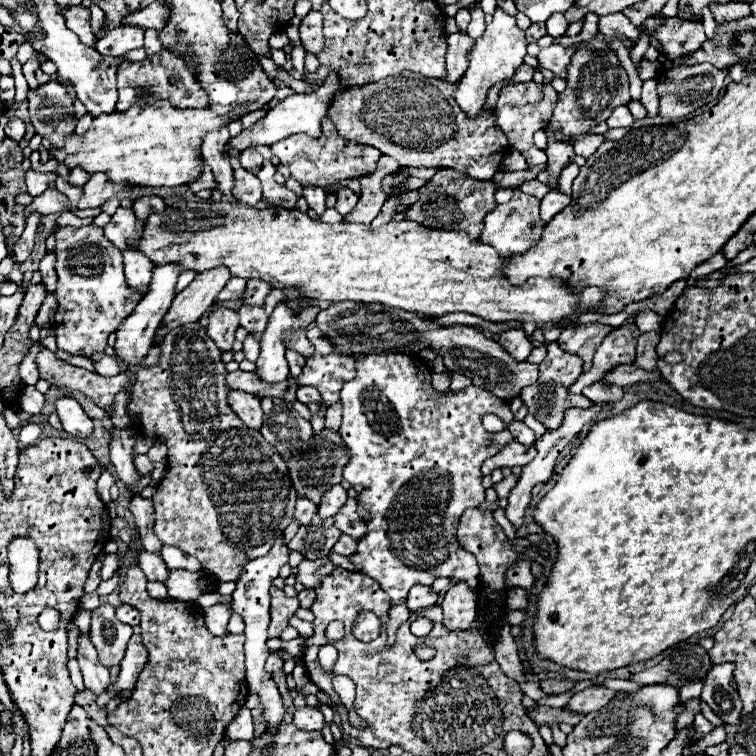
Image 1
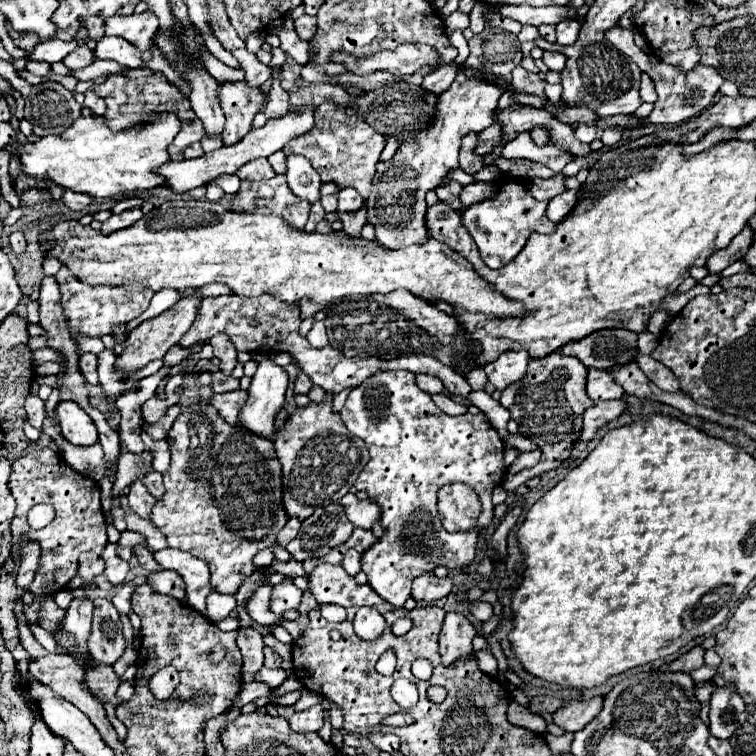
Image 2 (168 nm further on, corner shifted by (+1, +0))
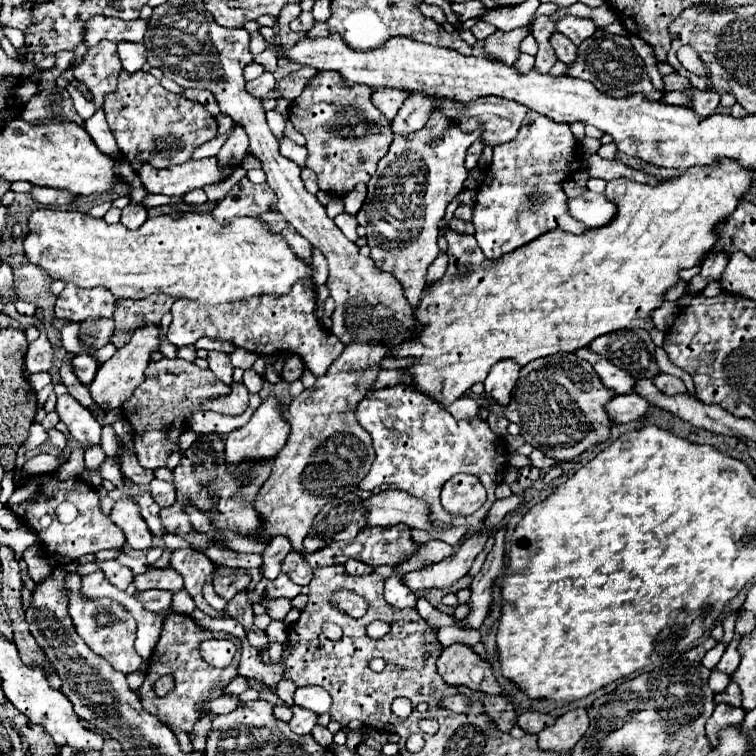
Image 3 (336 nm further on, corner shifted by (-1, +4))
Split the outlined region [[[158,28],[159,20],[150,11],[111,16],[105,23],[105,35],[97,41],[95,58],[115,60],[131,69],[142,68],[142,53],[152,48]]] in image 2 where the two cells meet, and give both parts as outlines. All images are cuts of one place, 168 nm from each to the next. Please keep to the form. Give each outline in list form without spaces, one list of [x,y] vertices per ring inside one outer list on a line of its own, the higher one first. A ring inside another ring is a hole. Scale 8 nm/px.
[[[145,11],[142,14],[111,16],[105,23],[105,35],[120,36],[144,53],[152,48],[158,28],[159,20],[150,11]]]
[[[104,35],[97,41],[96,49],[93,52],[95,58],[102,60],[115,60],[117,63],[129,68],[142,68],[142,51],[139,51],[134,44],[123,40],[120,36]]]

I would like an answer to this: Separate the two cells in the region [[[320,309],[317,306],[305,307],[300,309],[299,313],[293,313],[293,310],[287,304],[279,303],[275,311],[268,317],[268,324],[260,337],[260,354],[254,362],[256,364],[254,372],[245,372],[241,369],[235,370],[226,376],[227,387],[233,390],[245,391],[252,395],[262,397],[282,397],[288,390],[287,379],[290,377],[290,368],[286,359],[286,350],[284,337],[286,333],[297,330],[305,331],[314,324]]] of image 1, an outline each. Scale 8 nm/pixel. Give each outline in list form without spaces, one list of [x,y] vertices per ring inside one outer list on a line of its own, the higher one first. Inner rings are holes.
[[[279,303],[278,306],[276,306],[271,317],[268,317],[268,324],[263,331],[262,337],[259,338],[260,354],[256,362],[254,362],[256,364],[254,372],[260,380],[263,380],[266,384],[277,384],[289,379],[290,368],[286,359],[286,350],[288,349],[285,348],[283,338],[286,336],[286,333],[297,330],[305,331],[308,329],[310,325],[314,324],[314,320],[316,320],[319,312],[320,309],[318,305],[300,309],[297,314],[293,313],[293,310],[291,310],[287,304]]]
[[[235,370],[226,376],[227,387],[233,390],[245,391],[262,397],[282,397],[288,390],[287,381],[277,384],[266,384],[255,372]]]

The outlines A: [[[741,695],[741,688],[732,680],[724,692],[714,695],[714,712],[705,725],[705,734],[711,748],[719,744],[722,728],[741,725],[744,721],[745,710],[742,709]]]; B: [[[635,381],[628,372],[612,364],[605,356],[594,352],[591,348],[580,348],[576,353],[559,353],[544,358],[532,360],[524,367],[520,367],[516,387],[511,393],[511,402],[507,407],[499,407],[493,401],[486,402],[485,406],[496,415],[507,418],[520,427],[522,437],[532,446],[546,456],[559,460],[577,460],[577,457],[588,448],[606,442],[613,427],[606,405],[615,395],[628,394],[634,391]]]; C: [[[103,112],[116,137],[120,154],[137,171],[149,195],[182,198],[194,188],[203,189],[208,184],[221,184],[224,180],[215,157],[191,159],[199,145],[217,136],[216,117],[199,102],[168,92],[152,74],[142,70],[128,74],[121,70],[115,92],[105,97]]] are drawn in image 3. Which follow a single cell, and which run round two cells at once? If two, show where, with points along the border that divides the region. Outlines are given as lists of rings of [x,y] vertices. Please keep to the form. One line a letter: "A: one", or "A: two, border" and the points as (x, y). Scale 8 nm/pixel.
A: two, border (715, 706), (718, 703), (726, 702), (735, 707), (741, 707)
B: two, border (575, 353), (578, 358), (585, 359), (593, 367), (599, 379), (615, 394)
C: two, border (191, 159), (162, 168), (144, 163), (136, 170)

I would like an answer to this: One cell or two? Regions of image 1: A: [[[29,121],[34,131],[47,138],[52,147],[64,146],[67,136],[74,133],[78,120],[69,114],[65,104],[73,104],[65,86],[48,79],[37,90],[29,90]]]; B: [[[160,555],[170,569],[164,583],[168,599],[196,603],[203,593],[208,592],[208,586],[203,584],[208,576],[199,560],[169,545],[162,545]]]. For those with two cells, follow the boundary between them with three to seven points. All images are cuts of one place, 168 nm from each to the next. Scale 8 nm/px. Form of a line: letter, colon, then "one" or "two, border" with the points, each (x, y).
A: one
B: two, border (170, 569), (181, 568), (189, 571), (203, 571)

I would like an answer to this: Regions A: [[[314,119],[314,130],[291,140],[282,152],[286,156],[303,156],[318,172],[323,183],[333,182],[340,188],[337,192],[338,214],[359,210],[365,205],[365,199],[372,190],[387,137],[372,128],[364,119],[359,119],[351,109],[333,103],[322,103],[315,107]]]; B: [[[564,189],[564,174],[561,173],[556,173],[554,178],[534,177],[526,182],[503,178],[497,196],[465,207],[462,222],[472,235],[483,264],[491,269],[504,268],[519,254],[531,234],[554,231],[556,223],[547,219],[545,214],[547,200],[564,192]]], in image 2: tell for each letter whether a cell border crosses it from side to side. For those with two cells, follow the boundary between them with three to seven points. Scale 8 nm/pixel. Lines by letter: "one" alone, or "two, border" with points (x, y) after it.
A: two, border (340, 189), (347, 186), (352, 187), (365, 198)
B: two, border (526, 182), (529, 192), (536, 199), (546, 202)

